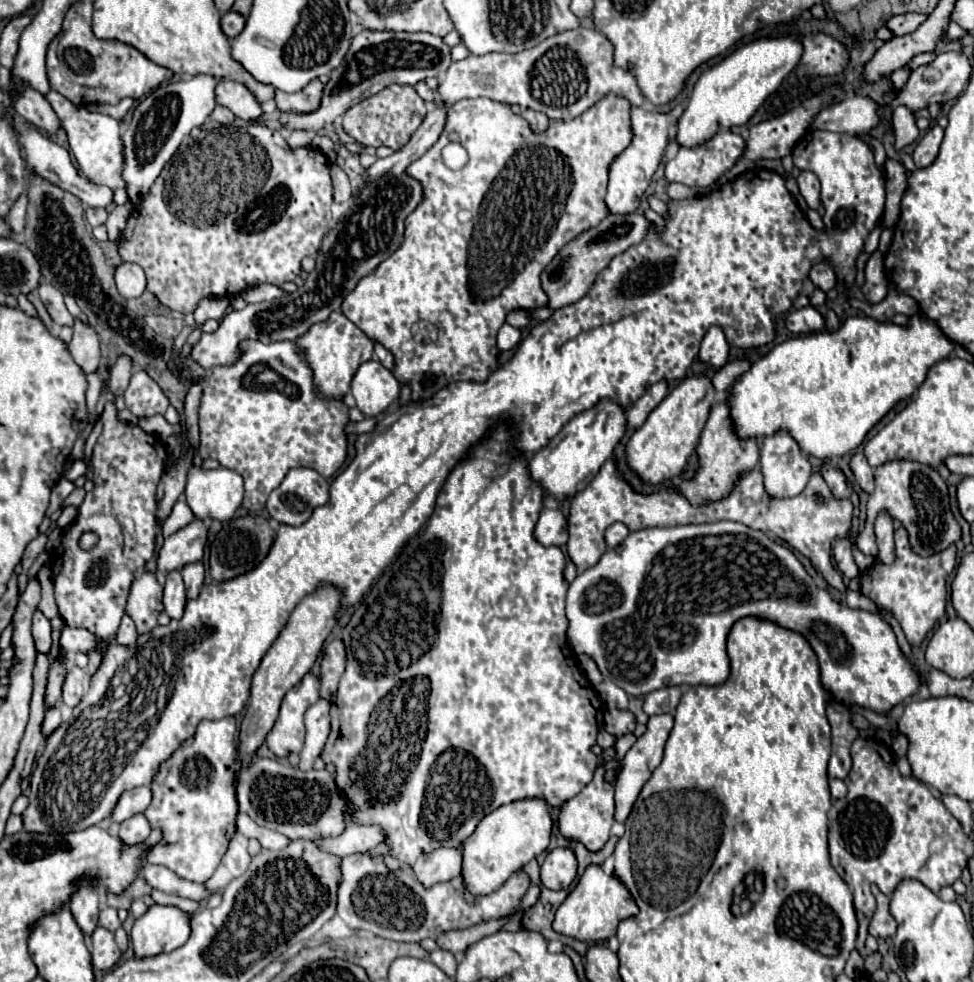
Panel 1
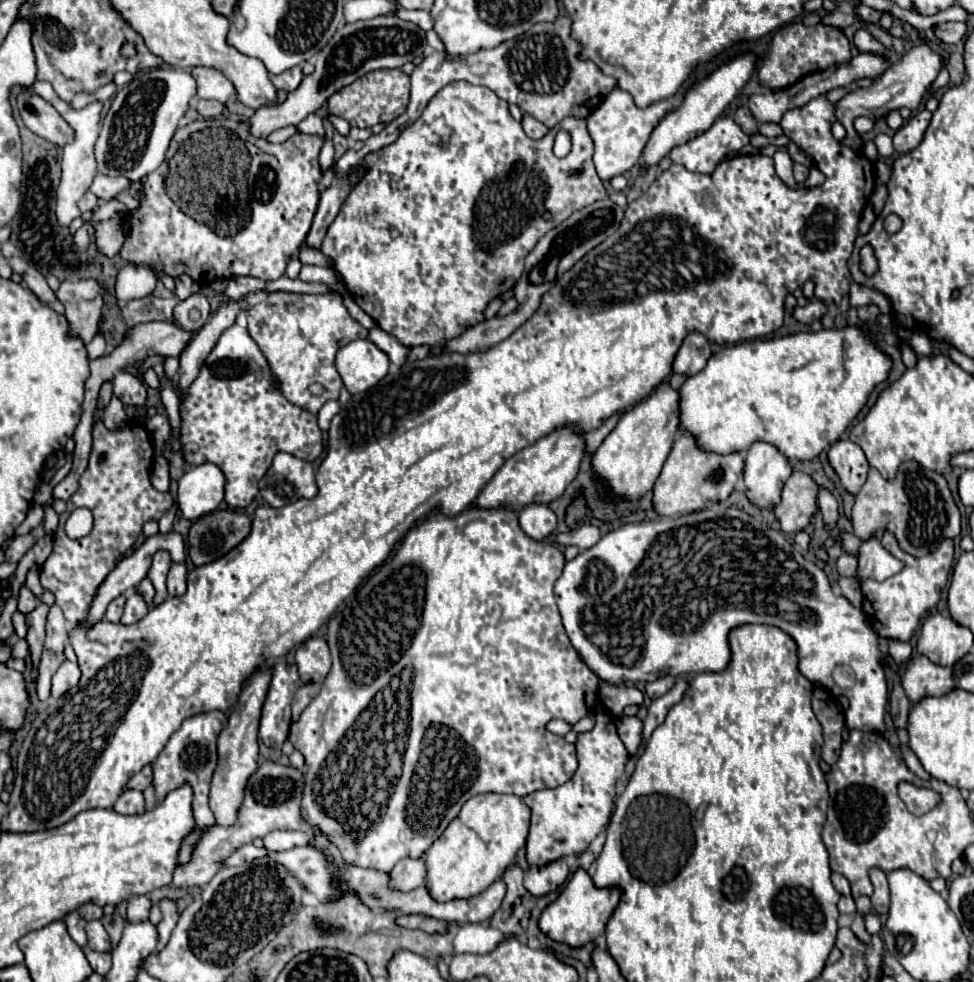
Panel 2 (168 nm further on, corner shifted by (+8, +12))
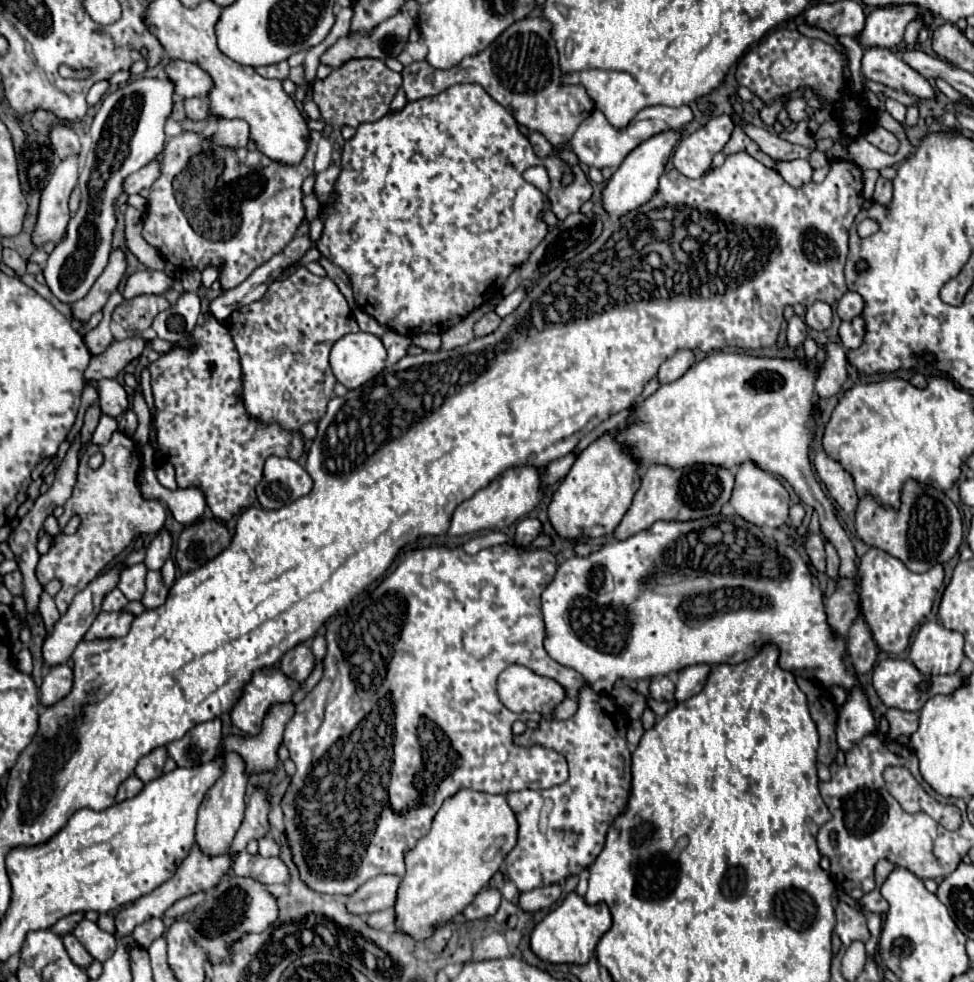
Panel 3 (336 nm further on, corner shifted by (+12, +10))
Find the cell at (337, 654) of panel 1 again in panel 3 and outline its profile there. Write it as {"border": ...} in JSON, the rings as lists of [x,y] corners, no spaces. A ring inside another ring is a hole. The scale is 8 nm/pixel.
{"border":[[[297,645],[295,649],[287,651],[281,659],[281,671],[299,683],[303,683],[311,675],[315,665],[317,659],[307,645]]]}

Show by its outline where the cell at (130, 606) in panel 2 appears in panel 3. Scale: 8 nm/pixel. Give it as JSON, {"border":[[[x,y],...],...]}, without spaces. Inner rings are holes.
{"border":[[[101,611],[93,621],[91,629],[87,631],[85,639],[107,639],[107,637],[125,637],[133,623],[133,613],[119,611],[119,613],[105,613]]]}

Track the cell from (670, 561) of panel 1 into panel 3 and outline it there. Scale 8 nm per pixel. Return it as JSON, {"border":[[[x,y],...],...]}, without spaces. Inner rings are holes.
{"border":[[[715,515],[715,517],[703,517],[703,519],[695,519],[695,521],[657,521],[655,525],[651,525],[651,529],[639,531],[623,541],[613,541],[609,545],[603,545],[599,551],[589,553],[587,557],[573,557],[569,561],[565,561],[557,573],[555,579],[551,581],[551,585],[547,585],[547,589],[541,595],[543,599],[543,617],[545,617],[545,627],[547,627],[547,641],[545,641],[545,649],[547,653],[559,661],[561,665],[567,665],[571,669],[575,669],[577,673],[581,673],[587,681],[587,685],[593,687],[595,693],[605,691],[611,693],[613,685],[617,679],[651,679],[651,677],[663,677],[671,671],[681,671],[683,667],[689,665],[737,665],[745,659],[751,659],[755,655],[755,651],[761,649],[761,645],[765,643],[775,643],[781,651],[779,657],[779,665],[785,671],[791,671],[799,677],[805,679],[813,679],[813,681],[823,681],[823,685],[841,685],[847,693],[849,693],[849,701],[845,703],[845,711],[839,713],[837,719],[837,743],[843,751],[851,749],[861,737],[865,737],[867,733],[875,731],[877,733],[877,721],[873,715],[873,709],[869,705],[869,697],[865,693],[865,689],[859,685],[857,675],[853,675],[853,667],[847,663],[847,639],[845,637],[835,637],[835,631],[831,629],[831,625],[827,625],[827,613],[825,613],[825,603],[823,603],[823,591],[819,587],[819,581],[815,577],[815,573],[811,573],[809,565],[805,563],[805,559],[791,547],[791,545],[783,545],[777,543],[771,535],[763,533],[761,527],[751,525],[749,521],[741,519],[739,515]]]}

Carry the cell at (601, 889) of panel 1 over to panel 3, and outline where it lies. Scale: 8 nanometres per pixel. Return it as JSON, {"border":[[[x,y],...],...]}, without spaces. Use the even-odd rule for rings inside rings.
{"border":[[[571,891],[559,907],[555,907],[545,919],[541,919],[531,933],[531,949],[537,957],[549,963],[587,963],[593,955],[597,941],[611,927],[611,911],[605,903],[589,905],[585,897]]]}

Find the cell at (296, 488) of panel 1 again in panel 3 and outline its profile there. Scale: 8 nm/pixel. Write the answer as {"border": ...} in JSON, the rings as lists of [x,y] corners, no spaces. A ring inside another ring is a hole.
{"border":[[[269,457],[263,469],[263,479],[257,485],[257,499],[265,509],[281,509],[313,487],[309,473],[293,459]]]}

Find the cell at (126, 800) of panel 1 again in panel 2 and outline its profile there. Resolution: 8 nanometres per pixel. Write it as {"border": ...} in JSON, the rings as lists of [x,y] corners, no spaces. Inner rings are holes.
{"border":[[[145,765],[137,775],[133,775],[129,779],[127,789],[139,789],[139,791],[143,791],[147,785],[151,785],[151,781],[153,781],[153,769],[151,769],[151,765]]]}

